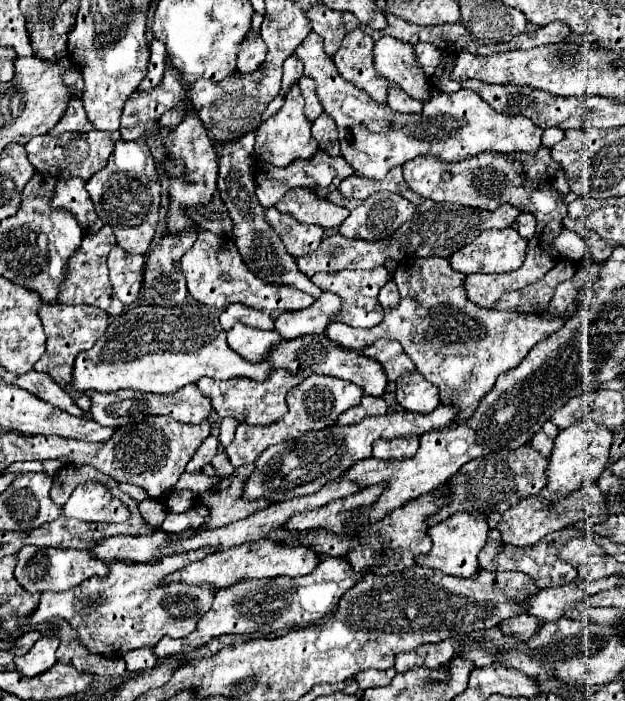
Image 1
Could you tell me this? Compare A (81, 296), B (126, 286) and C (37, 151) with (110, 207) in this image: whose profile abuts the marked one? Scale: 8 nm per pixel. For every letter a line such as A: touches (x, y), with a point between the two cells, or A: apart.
A: touches (113, 232)
B: touches (128, 251)
C: touches (107, 161)

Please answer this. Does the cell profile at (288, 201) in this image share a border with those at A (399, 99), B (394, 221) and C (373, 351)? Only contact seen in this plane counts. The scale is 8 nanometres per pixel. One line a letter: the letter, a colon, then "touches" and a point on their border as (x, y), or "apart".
A: apart
B: touches (343, 207)
C: apart

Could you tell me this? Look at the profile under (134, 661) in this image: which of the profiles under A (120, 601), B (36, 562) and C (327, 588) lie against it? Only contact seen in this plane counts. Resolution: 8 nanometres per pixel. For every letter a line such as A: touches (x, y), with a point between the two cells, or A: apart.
A: touches (136, 649)
B: apart
C: touches (155, 652)

